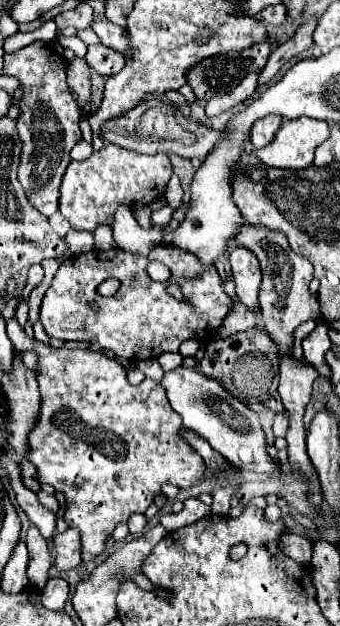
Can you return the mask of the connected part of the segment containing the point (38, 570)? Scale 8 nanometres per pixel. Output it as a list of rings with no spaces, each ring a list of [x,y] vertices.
[[[29,527],[25,537],[27,549],[29,549],[29,565],[27,565],[27,577],[29,585],[35,585],[37,589],[43,589],[49,579],[49,567],[51,567],[51,553],[47,539],[39,533],[39,529]]]

